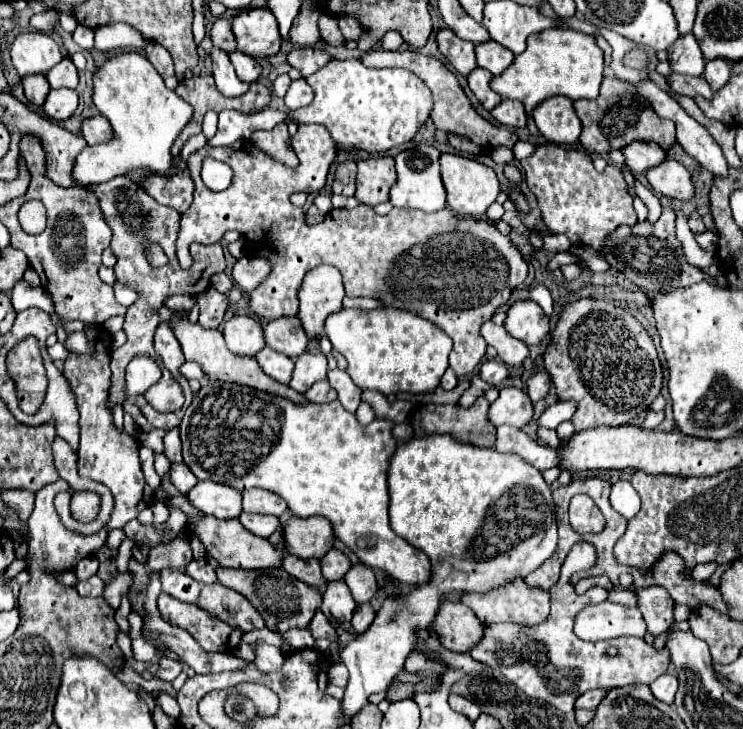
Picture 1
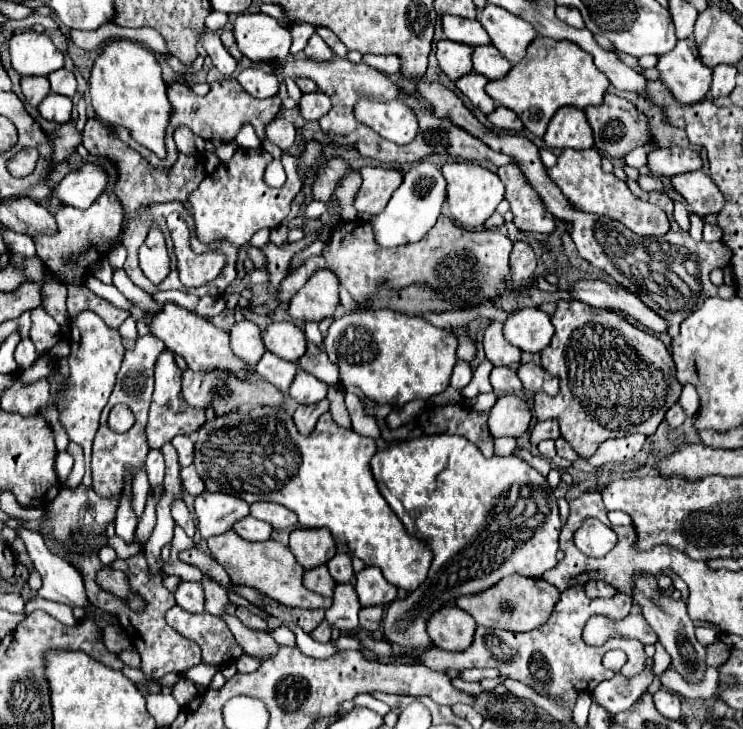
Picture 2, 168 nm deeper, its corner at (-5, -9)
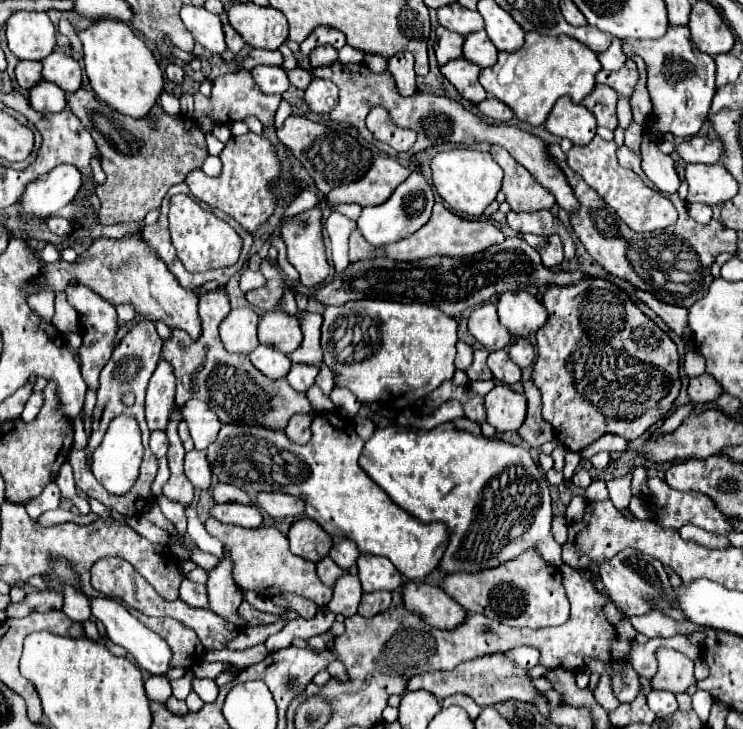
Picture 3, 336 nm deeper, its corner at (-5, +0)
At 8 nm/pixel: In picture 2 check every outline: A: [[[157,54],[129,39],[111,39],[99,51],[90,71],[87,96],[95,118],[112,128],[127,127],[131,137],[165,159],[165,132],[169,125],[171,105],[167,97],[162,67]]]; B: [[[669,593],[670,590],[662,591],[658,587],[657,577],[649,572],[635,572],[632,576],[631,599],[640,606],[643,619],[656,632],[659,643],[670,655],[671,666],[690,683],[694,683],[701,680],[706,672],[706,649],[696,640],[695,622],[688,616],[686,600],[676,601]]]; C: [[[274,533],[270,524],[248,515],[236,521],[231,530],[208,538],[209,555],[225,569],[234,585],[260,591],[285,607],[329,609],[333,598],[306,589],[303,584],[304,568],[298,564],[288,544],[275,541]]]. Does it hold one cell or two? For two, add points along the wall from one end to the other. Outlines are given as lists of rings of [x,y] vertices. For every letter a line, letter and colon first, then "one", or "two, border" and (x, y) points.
A: one
B: one
C: two, border (231, 530), (235, 531), (245, 540), (261, 541), (273, 536)

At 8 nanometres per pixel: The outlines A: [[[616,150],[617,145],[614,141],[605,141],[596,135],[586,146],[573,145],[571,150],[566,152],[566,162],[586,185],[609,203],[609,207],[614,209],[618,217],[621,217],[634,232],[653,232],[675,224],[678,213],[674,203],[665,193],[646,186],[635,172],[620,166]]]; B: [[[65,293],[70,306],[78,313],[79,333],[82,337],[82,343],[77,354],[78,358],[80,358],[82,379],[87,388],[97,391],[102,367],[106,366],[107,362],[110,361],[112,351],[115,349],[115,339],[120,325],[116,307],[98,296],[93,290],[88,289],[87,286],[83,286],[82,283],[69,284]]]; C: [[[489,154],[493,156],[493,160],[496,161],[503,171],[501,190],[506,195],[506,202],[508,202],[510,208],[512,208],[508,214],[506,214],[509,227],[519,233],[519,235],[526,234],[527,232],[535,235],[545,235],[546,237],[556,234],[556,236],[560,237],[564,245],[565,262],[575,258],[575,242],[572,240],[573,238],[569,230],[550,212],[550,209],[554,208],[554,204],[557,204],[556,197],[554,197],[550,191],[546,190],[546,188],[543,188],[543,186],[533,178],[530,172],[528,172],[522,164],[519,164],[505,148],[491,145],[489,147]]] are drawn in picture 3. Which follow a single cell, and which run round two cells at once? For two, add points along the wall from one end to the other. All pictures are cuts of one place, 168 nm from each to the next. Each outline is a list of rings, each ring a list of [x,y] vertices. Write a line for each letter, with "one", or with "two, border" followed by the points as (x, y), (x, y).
A: one
B: one
C: two, border (511, 210), (534, 211), (543, 208), (549, 210)

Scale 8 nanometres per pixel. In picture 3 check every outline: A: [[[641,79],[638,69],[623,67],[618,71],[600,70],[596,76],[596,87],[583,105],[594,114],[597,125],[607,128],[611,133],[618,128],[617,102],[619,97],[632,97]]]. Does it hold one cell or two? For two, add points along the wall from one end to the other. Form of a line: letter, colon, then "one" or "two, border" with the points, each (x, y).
A: two, border (597, 83), (609, 85), (619, 96)

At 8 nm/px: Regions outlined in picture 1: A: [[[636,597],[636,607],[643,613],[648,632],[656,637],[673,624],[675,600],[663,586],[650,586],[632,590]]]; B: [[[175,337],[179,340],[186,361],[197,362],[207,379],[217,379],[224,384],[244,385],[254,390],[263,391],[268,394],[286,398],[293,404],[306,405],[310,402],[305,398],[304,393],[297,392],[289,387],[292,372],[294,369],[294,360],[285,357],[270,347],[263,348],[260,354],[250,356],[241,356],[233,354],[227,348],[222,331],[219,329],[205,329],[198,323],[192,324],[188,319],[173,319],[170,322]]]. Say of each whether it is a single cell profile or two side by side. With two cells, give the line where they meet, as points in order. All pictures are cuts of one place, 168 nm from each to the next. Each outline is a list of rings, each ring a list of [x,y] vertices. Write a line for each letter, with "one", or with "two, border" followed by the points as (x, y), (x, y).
A: one
B: two, border (254, 357), (257, 365), (267, 376), (287, 385)

